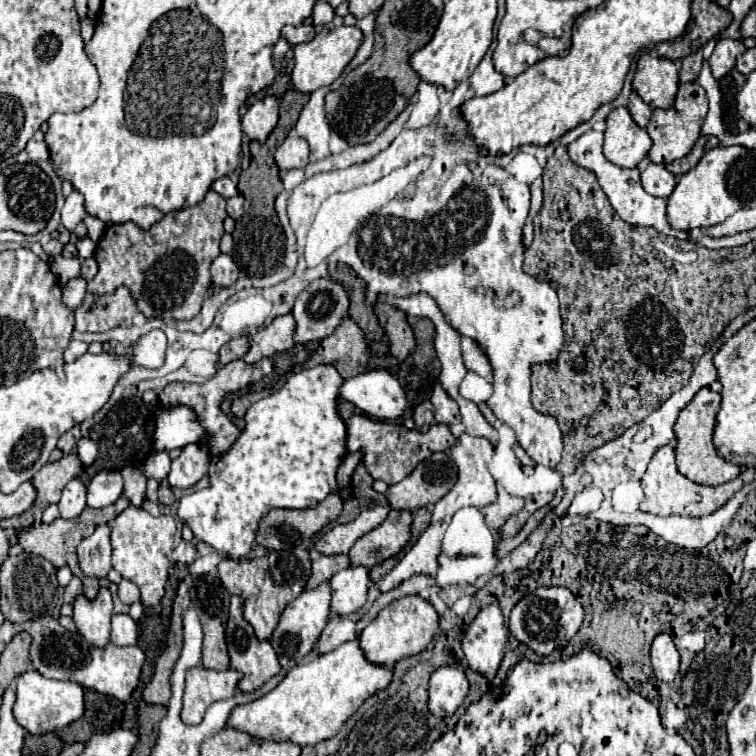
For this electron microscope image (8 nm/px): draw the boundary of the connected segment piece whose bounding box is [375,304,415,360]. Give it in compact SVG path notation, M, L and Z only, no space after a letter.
M377 304L375 314L379 318L379 324L385 328L391 344L391 354L399 360L405 360L415 350L415 334L411 326L407 324L405 312L397 310L389 304Z

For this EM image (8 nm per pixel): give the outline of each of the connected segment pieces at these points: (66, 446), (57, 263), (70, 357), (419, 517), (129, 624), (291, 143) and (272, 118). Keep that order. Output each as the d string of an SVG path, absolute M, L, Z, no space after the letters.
M73 426L69 432L65 432L65 434L59 438L57 448L63 450L63 454L71 454L71 452L75 450L75 446L77 446L79 440L81 440L81 430L79 430L79 426Z
M55 256L55 258L51 260L51 272L57 276L59 284L65 284L67 280L79 276L79 260L77 260L77 258Z
M71 340L69 346L65 348L65 356L63 356L63 360L65 360L65 362L73 362L73 360L77 360L79 356L83 356L85 352L87 352L87 344L85 344L85 342Z
M419 508L415 512L415 518L413 518L413 526L411 526L411 534L413 534L413 540L417 540L425 528L431 524L431 510L429 508Z
M115 614L111 620L111 642L117 646L137 644L137 624L129 614Z
M289 134L275 152L275 162L281 170L303 168L309 162L309 144L297 134Z
M267 96L259 102L255 102L245 116L241 118L243 124L243 132L257 142L265 142L267 136L271 134L271 130L275 128L277 120L279 120L279 110L277 110L277 100L273 96Z

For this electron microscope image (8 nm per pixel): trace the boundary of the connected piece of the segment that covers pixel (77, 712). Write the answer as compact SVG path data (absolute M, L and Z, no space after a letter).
M25 672L17 678L17 702L13 708L15 720L31 734L47 734L65 728L79 720L85 710L83 688L77 682L59 682L41 676L39 672Z

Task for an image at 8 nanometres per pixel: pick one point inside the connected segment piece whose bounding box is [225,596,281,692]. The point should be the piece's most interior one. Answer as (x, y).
(256, 658)

